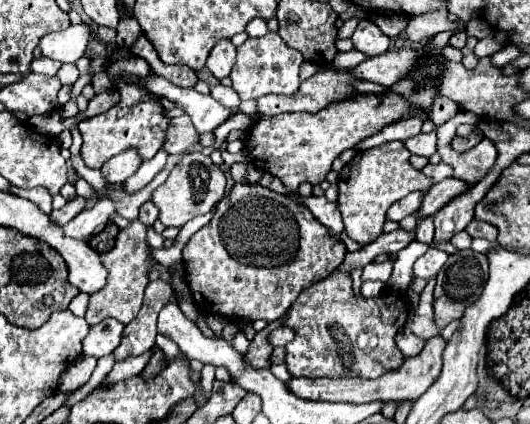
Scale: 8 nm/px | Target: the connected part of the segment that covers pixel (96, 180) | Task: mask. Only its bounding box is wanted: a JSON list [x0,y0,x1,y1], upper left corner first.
[71,156,107,190]

